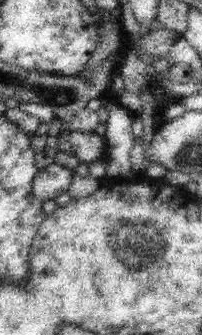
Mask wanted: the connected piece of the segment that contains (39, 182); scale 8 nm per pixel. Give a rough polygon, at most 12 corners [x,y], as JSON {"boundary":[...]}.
{"boundary":[[40,169],[33,194],[47,201],[68,193],[74,170]]}

